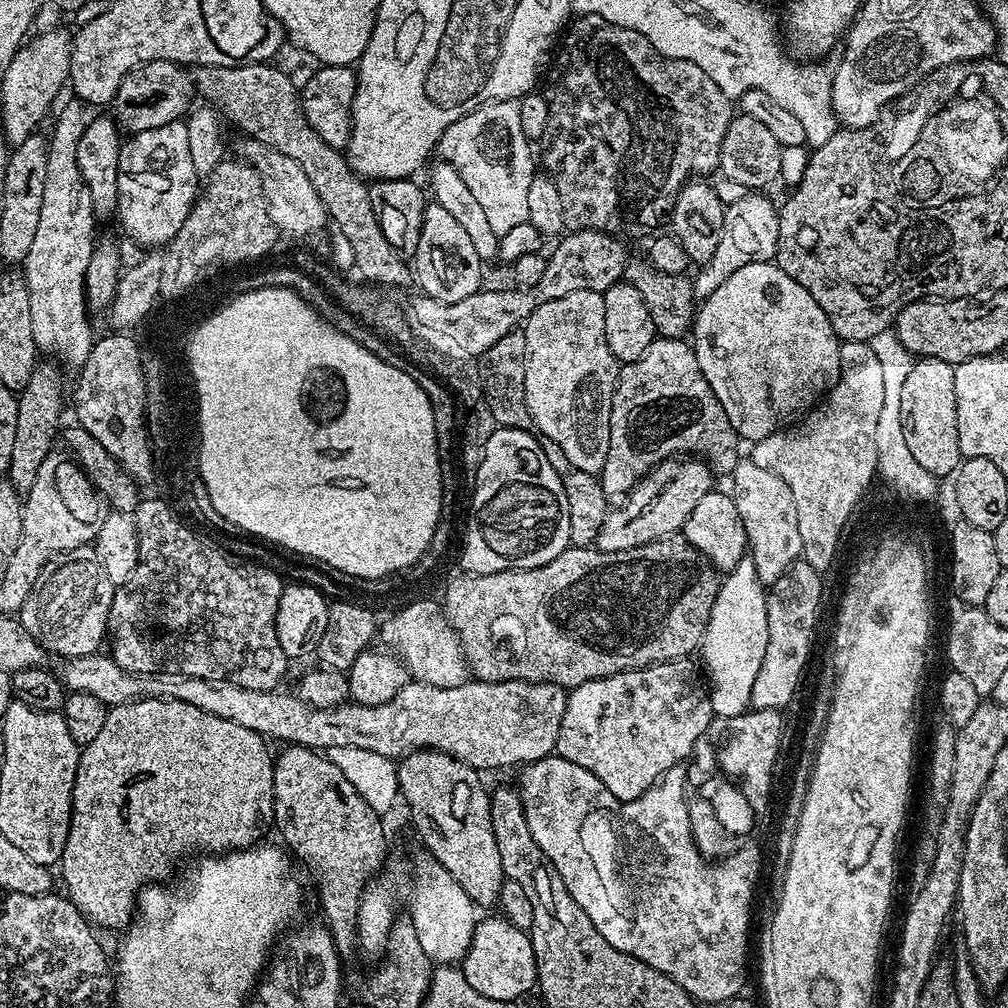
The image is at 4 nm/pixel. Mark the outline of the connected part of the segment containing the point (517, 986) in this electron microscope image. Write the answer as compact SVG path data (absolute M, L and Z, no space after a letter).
M488 914L485 916L488 917L485 920L483 917L477 923L472 935L472 941L468 947L468 953L462 961L465 980L474 990L478 990L486 998L516 1002L519 996L526 995L531 988L533 991L538 984L536 978L536 955L534 954L531 935L525 929L514 926L499 914Z

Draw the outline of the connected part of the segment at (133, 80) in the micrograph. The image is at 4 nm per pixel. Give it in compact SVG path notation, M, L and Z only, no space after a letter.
M155 60L126 74L122 86L116 92L114 119L128 134L154 130L175 120L184 120L193 107L192 99L197 99L197 96L193 73L187 67L169 60Z

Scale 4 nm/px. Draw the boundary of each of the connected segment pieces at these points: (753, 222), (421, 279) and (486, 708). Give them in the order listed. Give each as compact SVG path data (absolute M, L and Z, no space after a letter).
M752 190L743 194L727 205L724 209L724 221L722 222L722 238L718 238L718 250L708 260L708 263L699 269L700 272L692 280L692 289L697 301L703 302L730 274L742 270L742 266L750 266L754 262L772 262L776 258L778 246L778 222L780 213L777 205L771 204L759 191Z
M429 203L424 210L414 257L414 280L420 283L419 291L442 302L462 302L462 298L470 298L470 294L481 291L484 268L465 228L447 210L442 210L442 206Z
M108 654L79 656L73 660L65 659L61 664L64 665L58 668L58 675L68 692L94 694L94 698L102 698L102 702L109 706L128 704L131 700L190 702L190 706L198 706L198 710L206 710L206 714L218 714L218 718L238 722L238 726L246 726L246 730L254 730L272 742L288 740L284 742L313 750L358 746L358 750L374 750L374 754L393 758L406 757L422 748L433 748L436 752L450 754L477 770L508 768L511 764L523 766L533 764L543 756L553 755L558 742L558 730L562 730L562 714L566 714L568 701L568 692L557 684L535 684L525 680L486 682L472 678L467 683L450 689L409 682L402 690L398 690L398 694L390 702L384 702L382 706L362 706L349 702L336 708L312 708L299 695L287 696L284 690L246 690L246 686L234 686L234 682L194 678L175 670L137 676L130 670L122 670L122 666L118 666L118 662L114 662Z

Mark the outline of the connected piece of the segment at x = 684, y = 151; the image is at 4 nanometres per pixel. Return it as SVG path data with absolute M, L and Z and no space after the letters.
M580 14L567 25L551 68L547 73L549 76L546 95L550 106L550 118L546 137L548 153L545 154L544 160L552 167L550 175L558 186L559 196L562 197L565 229L573 232L598 230L623 234L625 237L640 236L643 232L658 227L663 220L665 223L671 217L678 194L684 189L685 184L693 178L708 178L712 171L715 173L719 169L722 140L726 138L726 126L730 126L734 115L734 100L733 97L722 94L722 89L711 80L706 70L702 70L702 66L694 66L694 62L675 60L658 54L658 50L654 50L651 42L638 30L618 26L614 22L606 22L606 18L598 14Z

